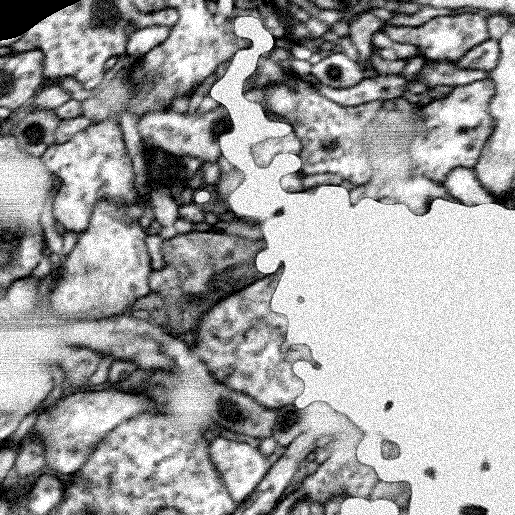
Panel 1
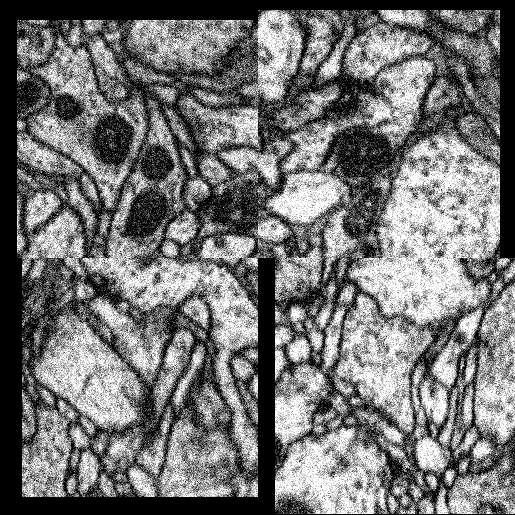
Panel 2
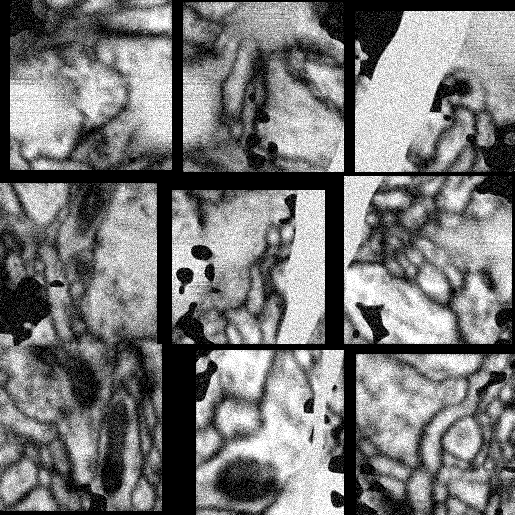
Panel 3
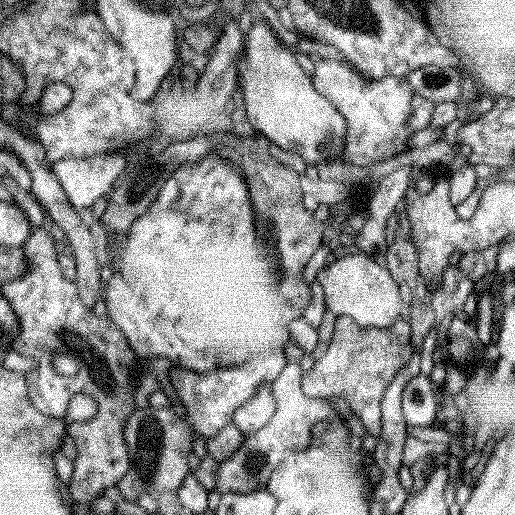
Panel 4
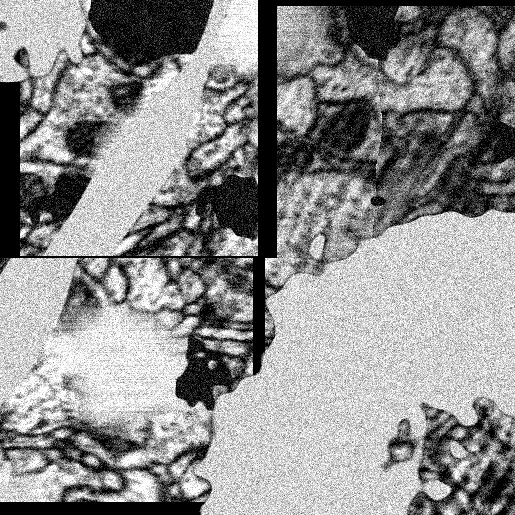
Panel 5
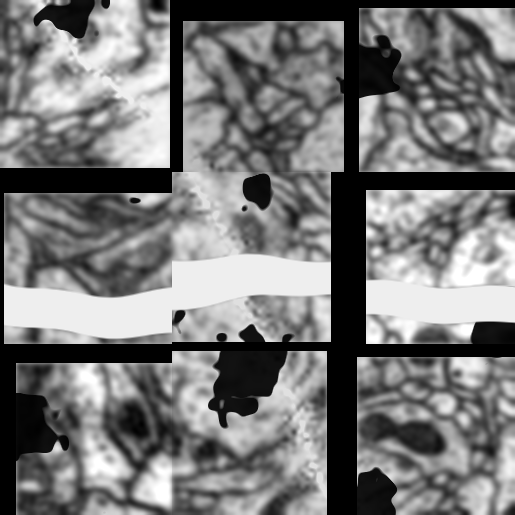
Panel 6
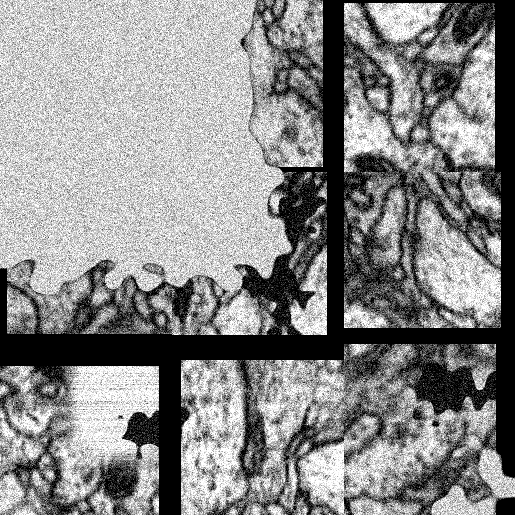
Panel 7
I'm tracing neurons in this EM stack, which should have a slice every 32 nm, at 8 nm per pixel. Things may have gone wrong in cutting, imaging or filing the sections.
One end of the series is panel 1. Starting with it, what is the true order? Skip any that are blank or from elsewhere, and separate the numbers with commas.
1, 4, 7, 3, 6, 5, 2

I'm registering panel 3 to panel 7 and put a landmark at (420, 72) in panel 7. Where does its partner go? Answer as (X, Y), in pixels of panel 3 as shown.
(62, 257)

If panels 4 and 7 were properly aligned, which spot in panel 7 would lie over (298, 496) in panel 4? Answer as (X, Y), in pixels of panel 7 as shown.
(271, 140)

